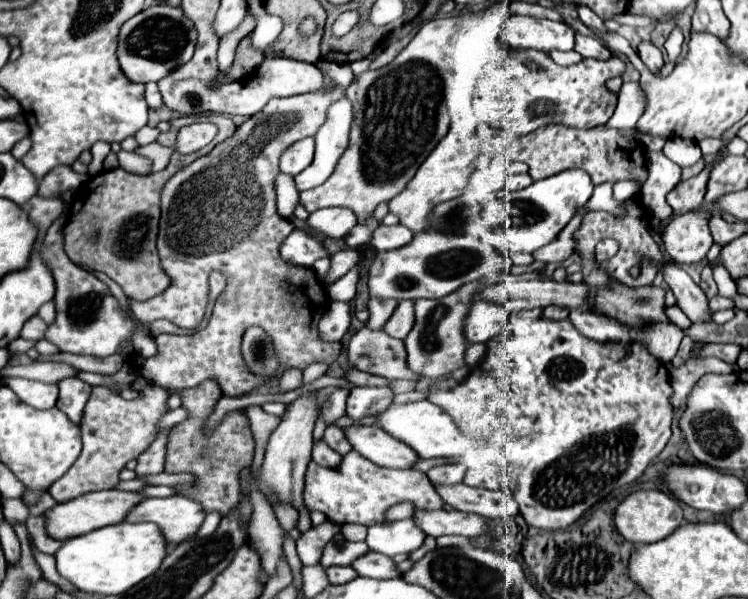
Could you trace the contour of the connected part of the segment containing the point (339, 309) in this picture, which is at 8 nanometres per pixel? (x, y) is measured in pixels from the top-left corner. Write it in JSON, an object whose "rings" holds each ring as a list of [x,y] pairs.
{"rings":[[[330,302],[324,318],[320,320],[320,336],[324,340],[342,340],[350,328],[350,304]]]}

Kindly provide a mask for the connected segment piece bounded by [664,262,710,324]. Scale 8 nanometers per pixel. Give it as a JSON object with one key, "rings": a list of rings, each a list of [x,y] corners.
{"rings":[[[666,262],[664,278],[666,278],[670,290],[674,292],[676,300],[678,300],[678,306],[690,318],[692,324],[710,322],[708,320],[710,310],[708,310],[708,300],[706,300],[704,292],[698,284],[694,284],[694,280],[684,270],[680,270],[672,262]]]}

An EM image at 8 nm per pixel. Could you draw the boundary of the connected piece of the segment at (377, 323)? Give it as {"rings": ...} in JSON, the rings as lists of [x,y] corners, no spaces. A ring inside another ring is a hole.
{"rings":[[[370,298],[368,302],[368,310],[370,310],[370,320],[368,320],[368,328],[370,330],[382,330],[384,324],[390,320],[390,316],[394,314],[398,302],[396,300],[376,300],[376,298]]]}

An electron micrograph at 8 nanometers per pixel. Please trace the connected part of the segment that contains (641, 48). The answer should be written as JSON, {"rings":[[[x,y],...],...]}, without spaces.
{"rings":[[[642,40],[636,50],[638,50],[638,56],[642,58],[642,62],[644,62],[654,74],[662,68],[662,64],[664,64],[664,60],[662,60],[662,50],[660,50],[652,40]]]}

